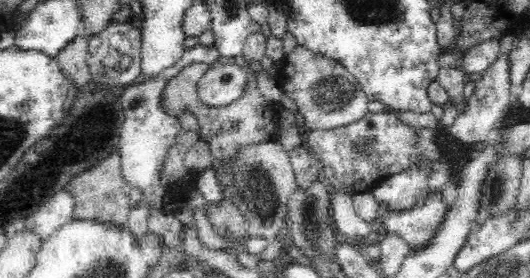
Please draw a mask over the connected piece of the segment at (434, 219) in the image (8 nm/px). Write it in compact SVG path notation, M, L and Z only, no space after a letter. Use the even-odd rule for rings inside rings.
M435 190L429 192L429 199L424 207L408 211L378 210L378 218L382 218L382 226L387 232L396 233L407 242L411 251L420 251L428 241L436 235L440 223L448 213L444 197Z

